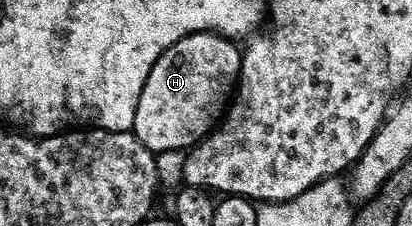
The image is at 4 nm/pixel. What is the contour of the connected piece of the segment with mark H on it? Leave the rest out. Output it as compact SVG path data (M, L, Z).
M214 31L190 33L173 43L173 47L166 49L157 59L157 63L153 63L145 79L145 87L141 87L141 99L137 99L133 130L137 140L154 154L174 149L188 150L199 144L218 126L234 94L242 58L240 46L232 38L222 37Z

